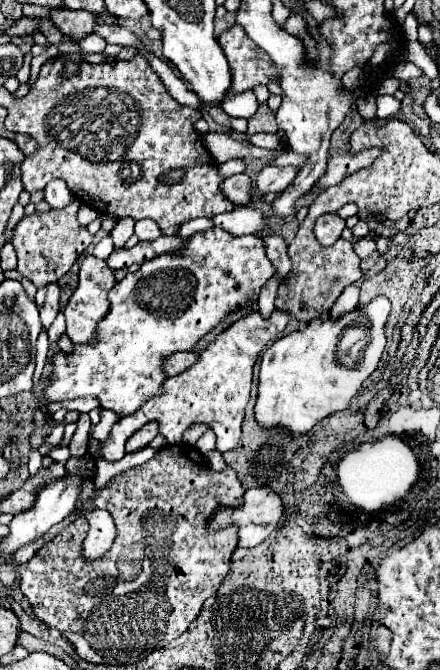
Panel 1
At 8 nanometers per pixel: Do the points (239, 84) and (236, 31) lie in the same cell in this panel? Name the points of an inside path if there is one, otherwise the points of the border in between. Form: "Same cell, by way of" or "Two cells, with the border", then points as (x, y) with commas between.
Same cell, by way of (240, 63), (230, 50), (234, 42)

